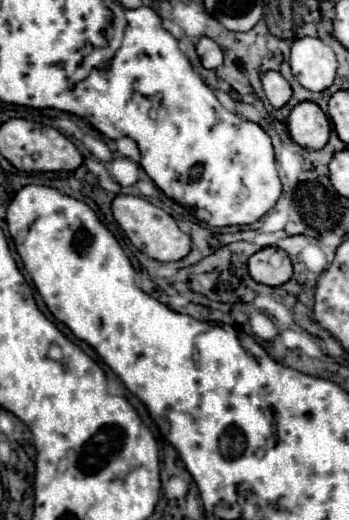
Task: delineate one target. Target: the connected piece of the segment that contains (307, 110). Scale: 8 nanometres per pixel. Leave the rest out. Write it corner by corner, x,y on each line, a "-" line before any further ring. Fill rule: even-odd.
310,101
298,103
288,119
292,139
302,147
322,149
330,137
330,121
324,111

